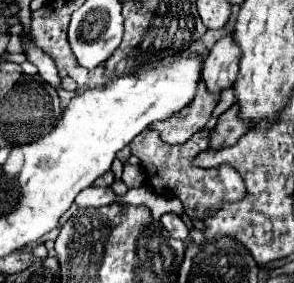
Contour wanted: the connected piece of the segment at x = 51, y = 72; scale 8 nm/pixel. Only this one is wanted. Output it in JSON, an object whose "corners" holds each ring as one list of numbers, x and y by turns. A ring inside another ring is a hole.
{"corners":[[27,42,23,48,25,48,27,60,37,66,37,70,39,70,37,74,39,74,45,82,49,82,51,86,59,88,59,86,61,86,61,78,57,76,57,68,55,68,55,62,51,60,51,56,45,54,43,50,39,50,37,46,33,46,31,42]]}

